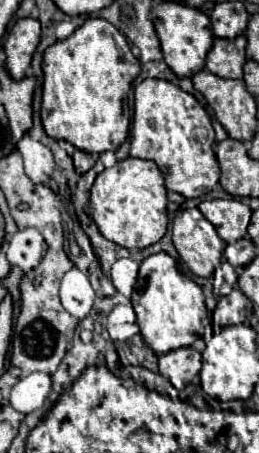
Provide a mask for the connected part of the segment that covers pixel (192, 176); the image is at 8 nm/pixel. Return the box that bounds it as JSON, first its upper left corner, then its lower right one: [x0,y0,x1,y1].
[130,78,220,198]

